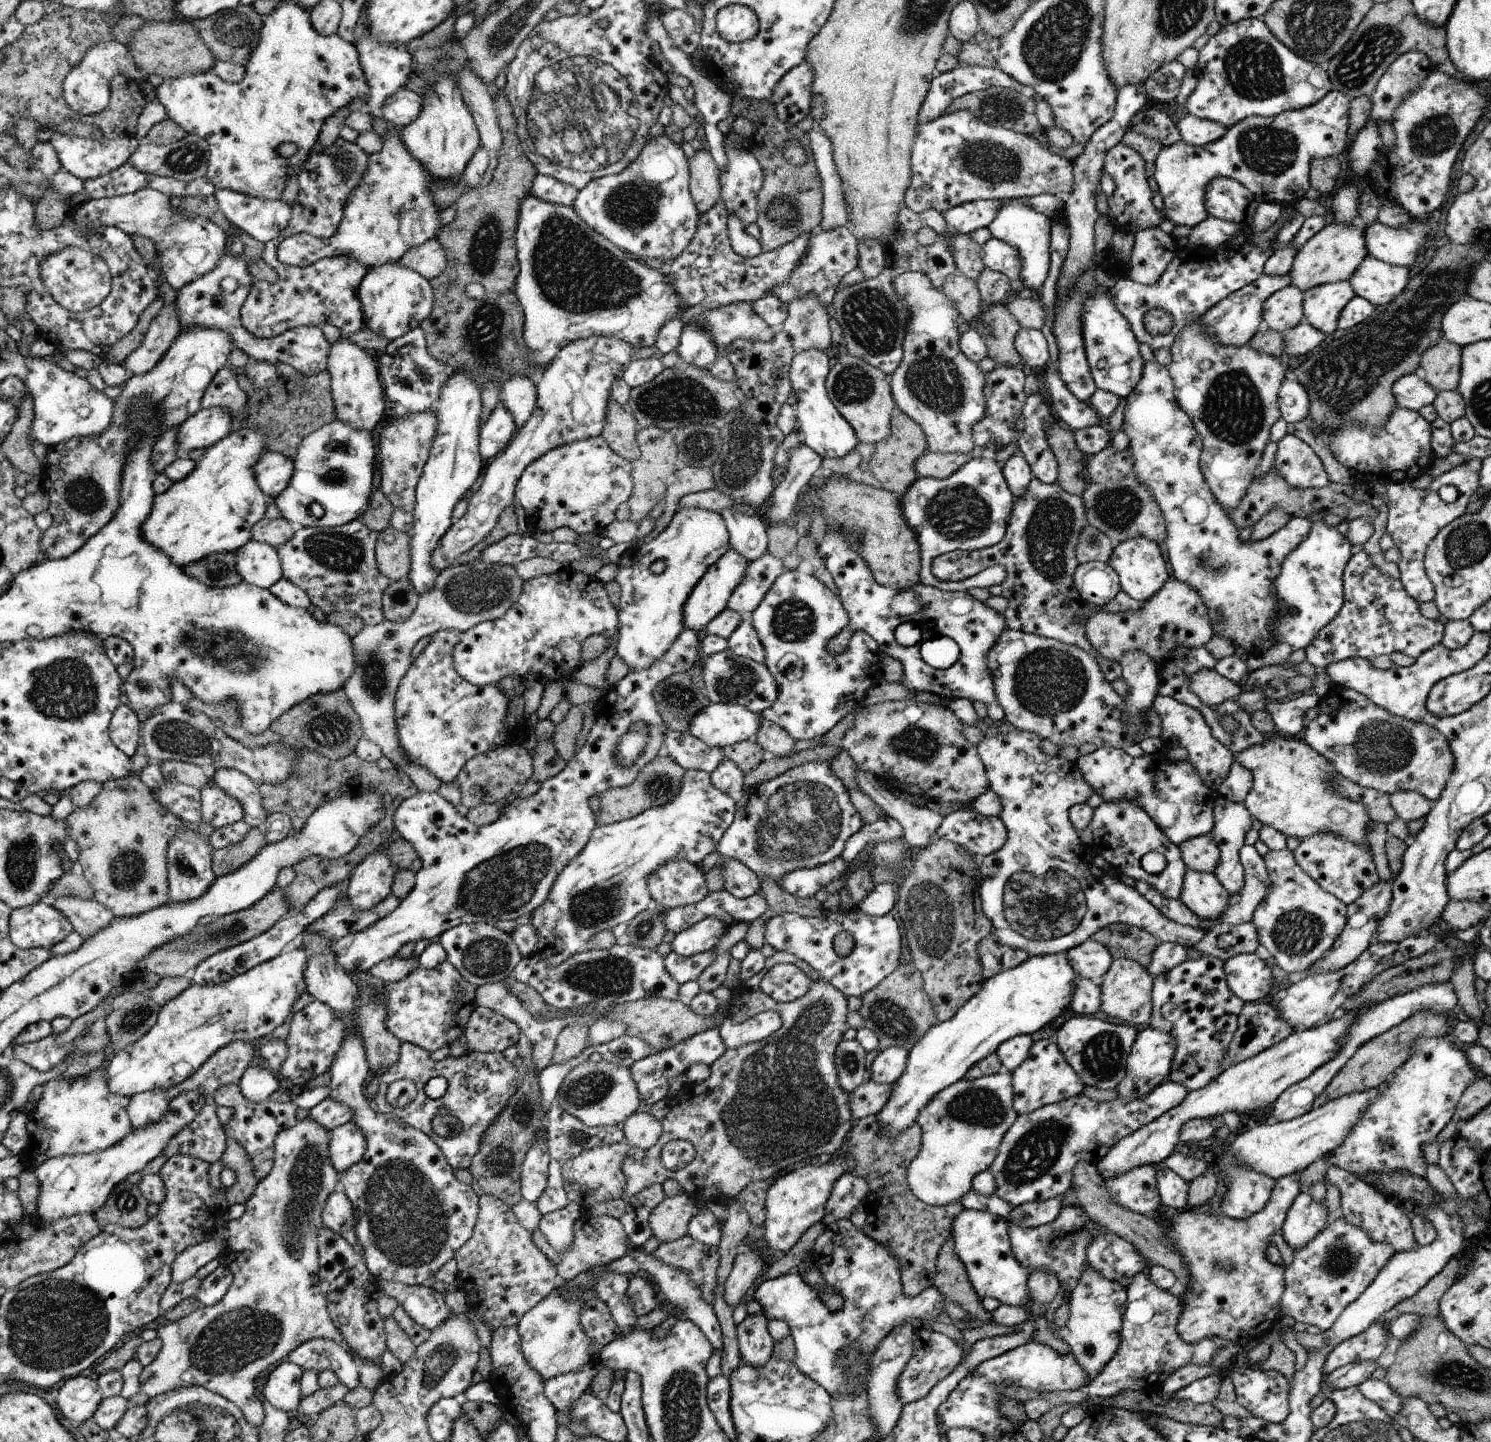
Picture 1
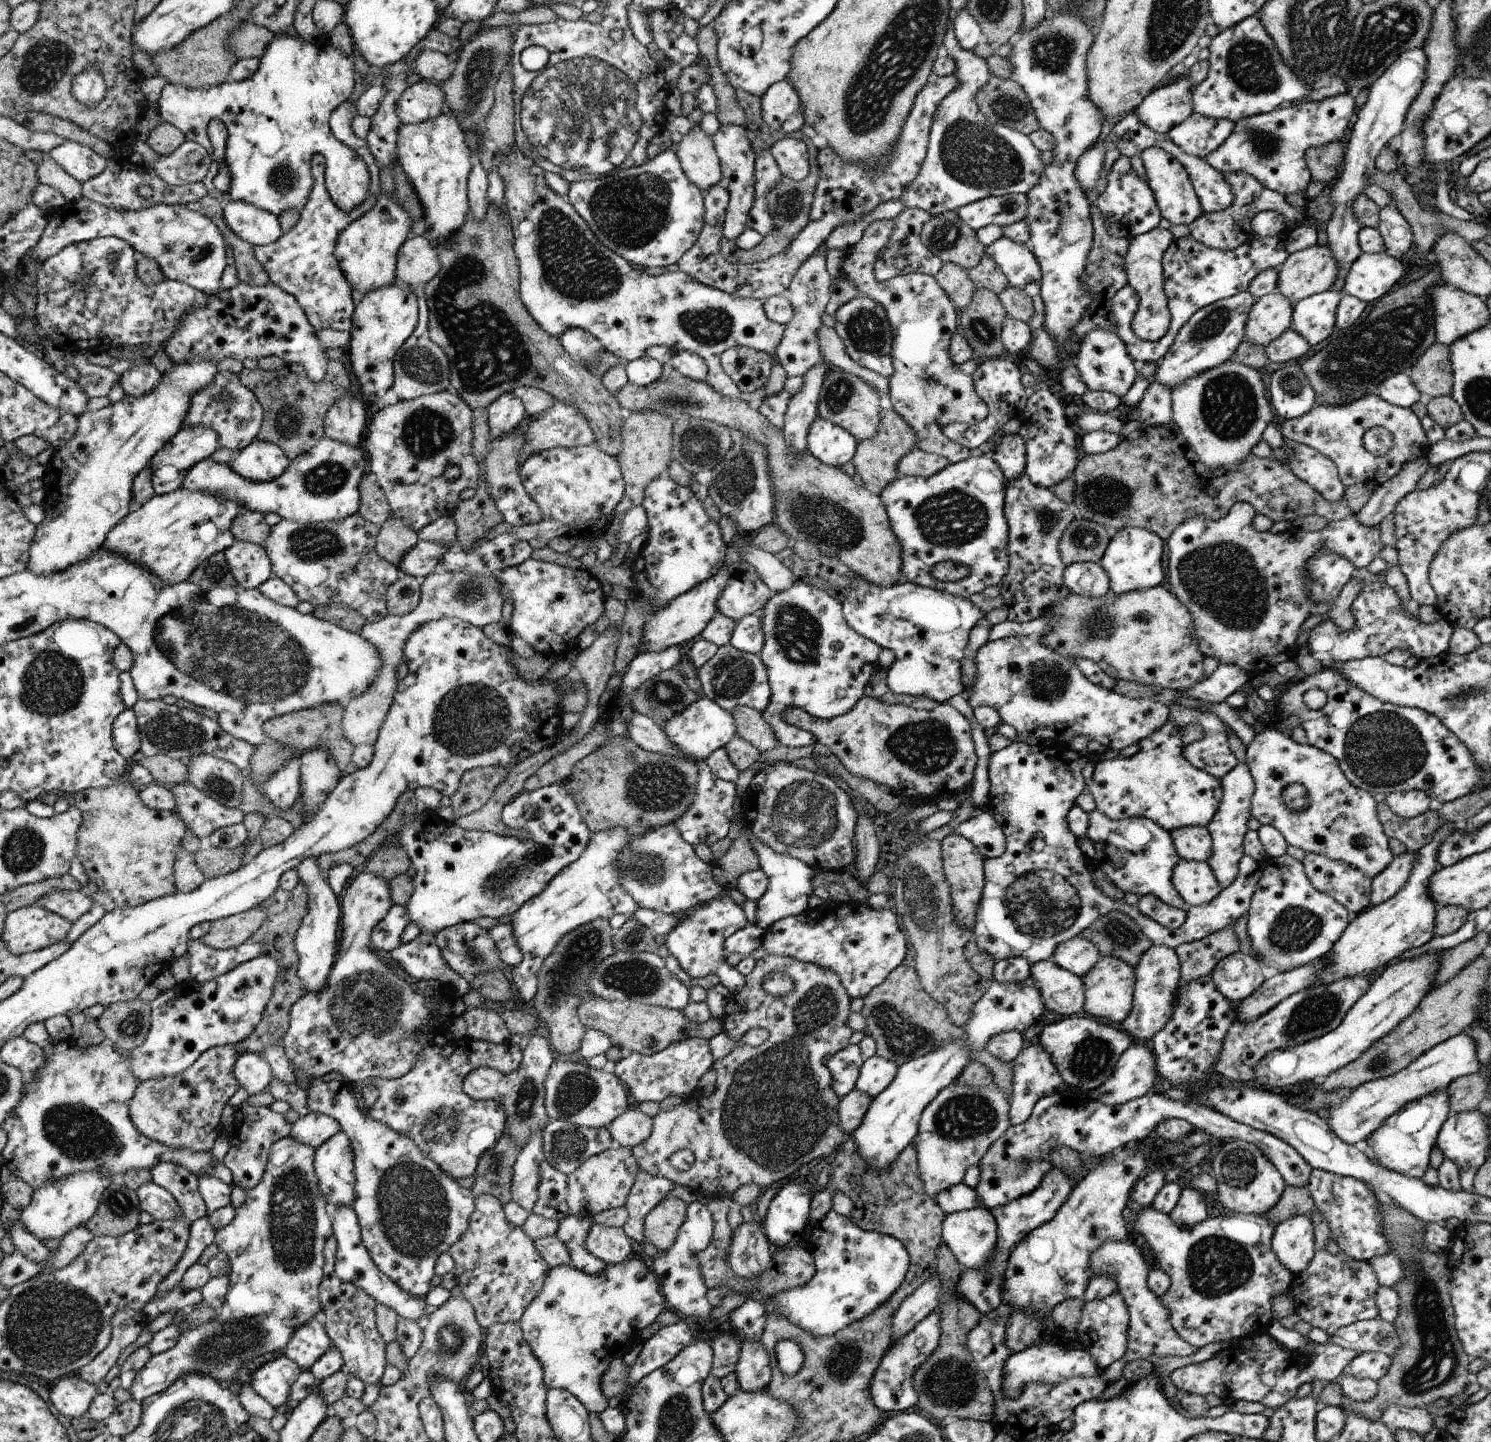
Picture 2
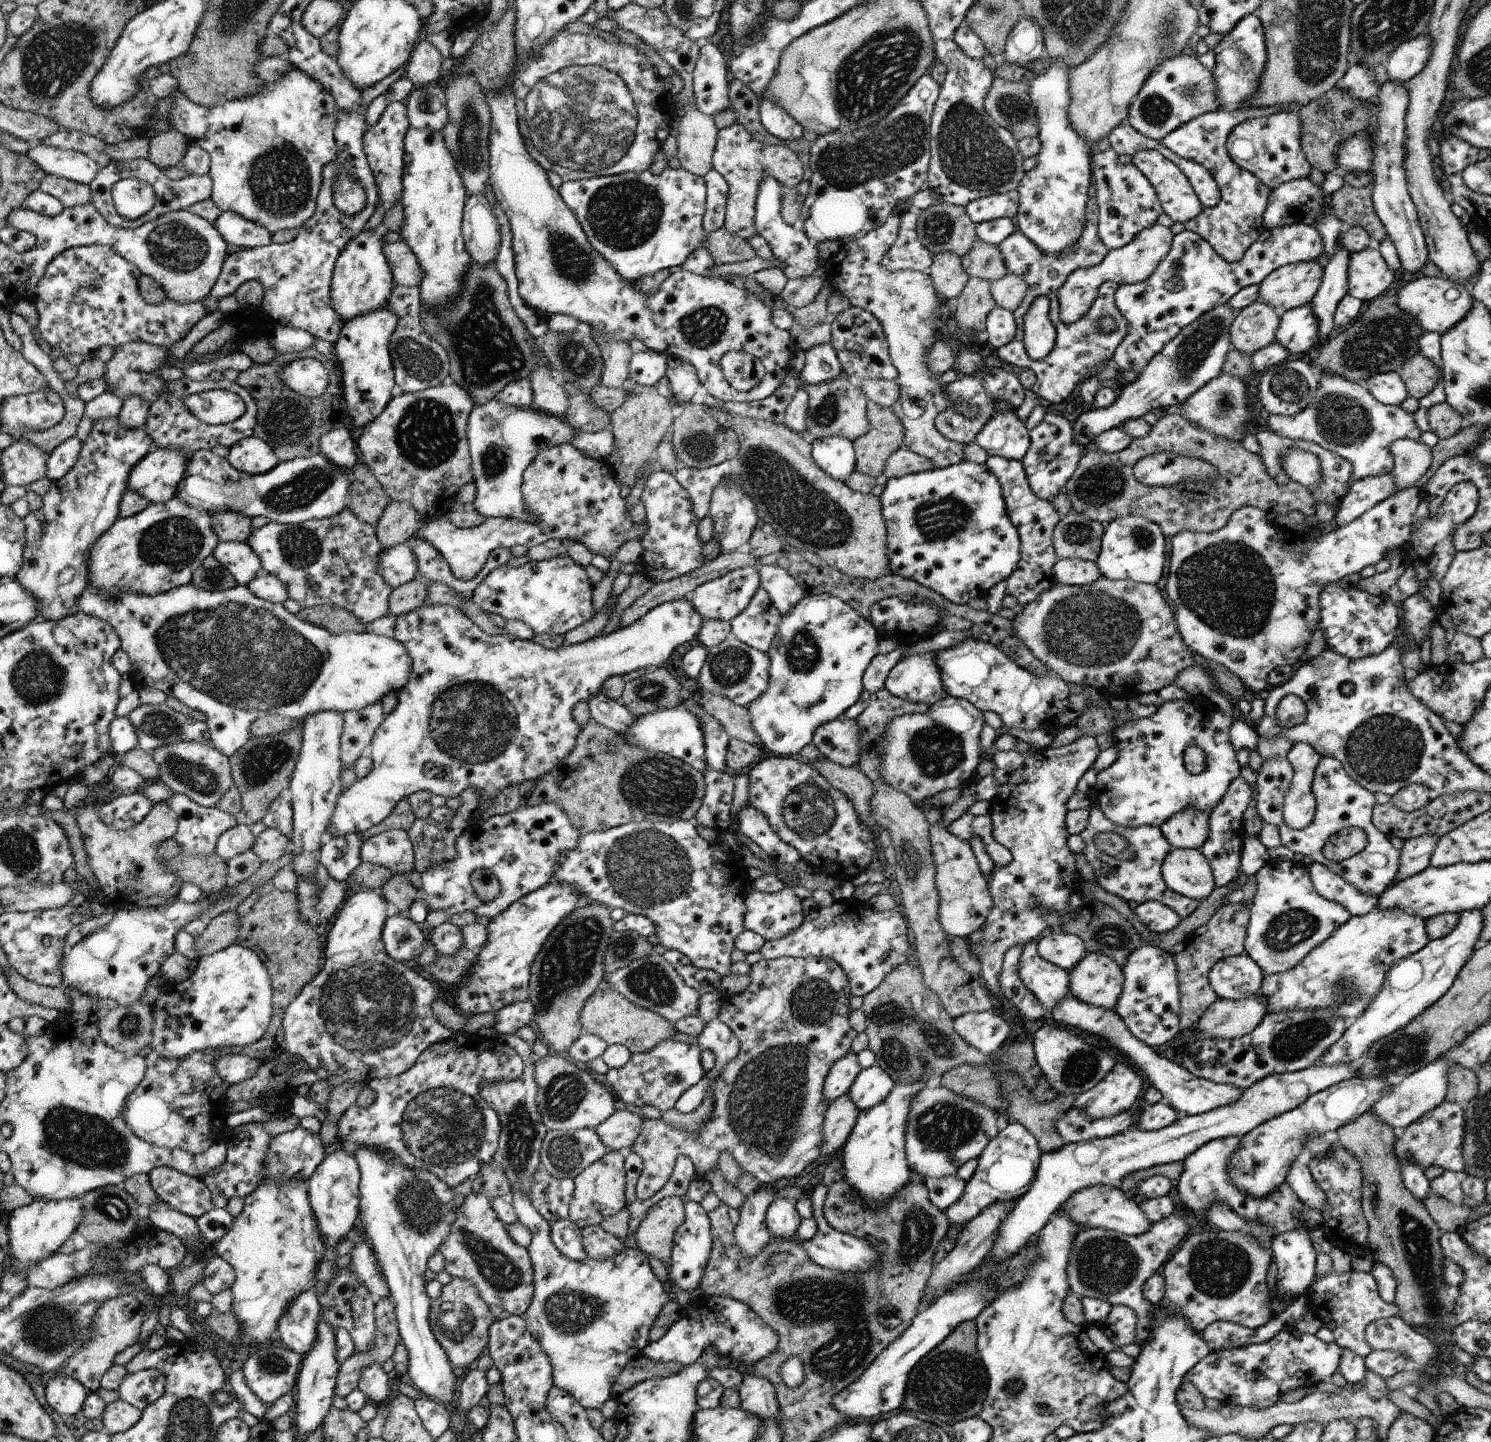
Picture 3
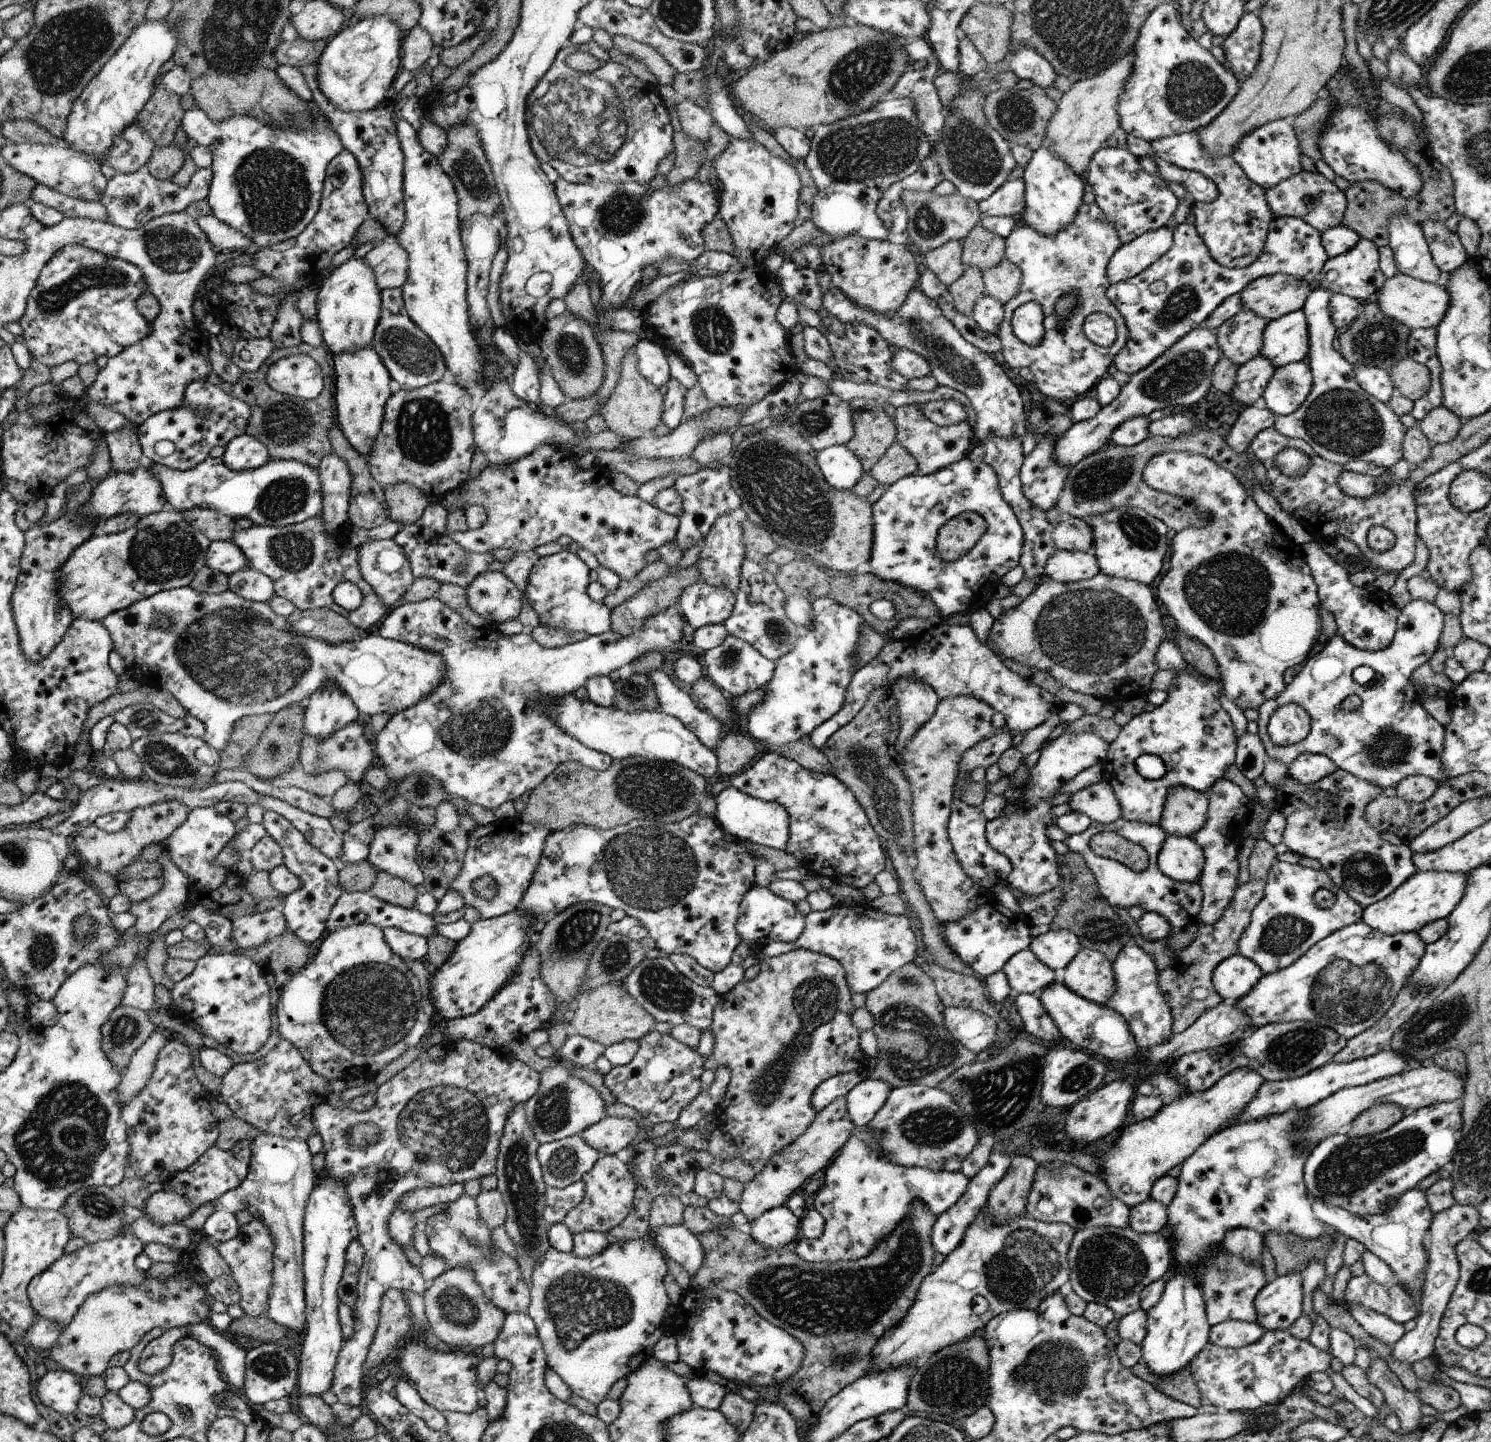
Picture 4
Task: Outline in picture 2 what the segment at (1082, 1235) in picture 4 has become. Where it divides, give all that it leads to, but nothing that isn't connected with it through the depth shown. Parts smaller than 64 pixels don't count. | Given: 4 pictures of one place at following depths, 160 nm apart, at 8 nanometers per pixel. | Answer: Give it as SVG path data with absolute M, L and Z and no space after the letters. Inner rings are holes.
M1184 1185L1179 1201L1168 1216L1176 1224L1191 1227L1204 1222L1212 1213L1212 1204L1206 1195ZM1108 1239L1100 1243L1089 1256L1090 1278L1098 1275L1111 1275L1117 1284L1119 1292L1126 1303L1129 1314L1129 1329L1127 1332L1127 1347L1124 1356L1113 1362L1107 1369L1104 1378L1110 1383L1123 1376L1123 1368L1130 1362L1146 1359L1148 1356L1164 1358L1164 1356L1188 1356L1198 1351L1198 1348L1187 1343L1170 1324L1169 1310L1162 1304L1147 1285L1150 1268L1144 1255L1146 1249L1138 1247L1129 1239Z

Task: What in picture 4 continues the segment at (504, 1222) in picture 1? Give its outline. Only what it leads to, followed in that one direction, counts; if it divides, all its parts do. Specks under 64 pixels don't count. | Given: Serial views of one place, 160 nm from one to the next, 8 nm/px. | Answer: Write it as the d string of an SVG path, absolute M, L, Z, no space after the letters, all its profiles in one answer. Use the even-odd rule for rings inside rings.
M463 1194L451 1202L446 1210L429 1217L424 1224L429 1247L444 1257L448 1269L462 1265L472 1269L485 1295L506 1314L528 1312L532 1288L521 1277L521 1268L515 1256L504 1254L493 1246L491 1231L480 1220L475 1198Z

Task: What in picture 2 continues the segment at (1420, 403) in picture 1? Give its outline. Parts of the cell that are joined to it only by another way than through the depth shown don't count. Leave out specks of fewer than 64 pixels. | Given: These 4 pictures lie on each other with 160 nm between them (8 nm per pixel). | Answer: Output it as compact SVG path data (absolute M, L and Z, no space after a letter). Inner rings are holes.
M1407 372L1385 378L1378 387L1378 396L1397 407L1411 407L1416 401L1426 399L1418 392Z

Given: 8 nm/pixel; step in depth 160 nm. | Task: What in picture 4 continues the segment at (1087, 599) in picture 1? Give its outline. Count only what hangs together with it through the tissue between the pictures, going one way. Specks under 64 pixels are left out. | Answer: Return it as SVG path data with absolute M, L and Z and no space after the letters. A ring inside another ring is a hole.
M1057 548L1045 564L1047 580L1064 584L1089 579L1100 572L1093 551L1067 551Z

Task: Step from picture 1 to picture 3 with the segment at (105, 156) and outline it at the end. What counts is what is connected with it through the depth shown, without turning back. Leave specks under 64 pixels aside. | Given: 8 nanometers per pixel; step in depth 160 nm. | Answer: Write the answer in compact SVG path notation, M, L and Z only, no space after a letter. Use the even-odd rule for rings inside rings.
M38 142L30 144L26 155L38 164L42 175L57 176L81 185L92 183L100 172L100 166L93 157L72 149L61 149Z

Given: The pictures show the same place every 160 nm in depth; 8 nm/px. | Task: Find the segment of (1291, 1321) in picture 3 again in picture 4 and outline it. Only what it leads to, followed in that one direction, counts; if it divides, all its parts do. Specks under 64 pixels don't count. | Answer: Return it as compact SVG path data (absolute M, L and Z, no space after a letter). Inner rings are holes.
M1229 1320L1211 1326L1209 1342L1224 1348L1242 1348L1256 1342L1266 1332L1258 1323Z

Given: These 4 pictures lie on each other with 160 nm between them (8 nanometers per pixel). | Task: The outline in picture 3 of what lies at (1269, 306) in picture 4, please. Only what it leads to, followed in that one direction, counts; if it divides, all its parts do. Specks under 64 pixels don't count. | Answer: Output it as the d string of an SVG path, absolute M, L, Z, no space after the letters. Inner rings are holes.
M1314 261L1277 268L1259 284L1260 301L1280 313L1308 305L1320 286L1323 272Z

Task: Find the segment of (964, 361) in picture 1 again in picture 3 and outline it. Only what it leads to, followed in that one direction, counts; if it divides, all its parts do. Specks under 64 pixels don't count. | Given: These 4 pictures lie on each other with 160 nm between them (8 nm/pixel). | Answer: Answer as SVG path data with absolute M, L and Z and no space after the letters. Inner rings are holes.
M890 215L886 224L861 239L844 241L839 251L828 259L824 276L833 290L848 298L852 307L862 307L873 313L884 326L889 355L899 372L895 381L900 385L900 398L892 409L905 427L904 444L912 452L933 462L934 469L939 469L961 463L965 457L965 445L946 438L938 430L938 414L952 405L961 415L973 419L978 409L952 401L945 390L947 385L939 381L941 376L935 375L927 367L925 356L929 355L934 342L941 337L935 324L938 319L945 317L944 301L937 294L929 273L912 269L892 271L884 269L881 264L896 240L900 221L900 216Z

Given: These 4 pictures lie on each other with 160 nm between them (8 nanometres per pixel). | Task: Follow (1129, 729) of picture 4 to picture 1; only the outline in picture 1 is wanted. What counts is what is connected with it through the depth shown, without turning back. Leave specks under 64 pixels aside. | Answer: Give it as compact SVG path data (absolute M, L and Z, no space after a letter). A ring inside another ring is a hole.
M1100 747L1089 755L1080 756L1076 763L1084 780L1099 794L1104 803L1114 801L1130 801L1140 804L1142 808L1155 820L1162 832L1174 843L1209 833L1213 827L1213 806L1216 791L1208 788L1204 781L1197 775L1194 765L1185 758L1183 761L1175 761L1169 757L1165 749L1159 752L1144 754L1140 757L1131 757L1122 749L1114 747Z

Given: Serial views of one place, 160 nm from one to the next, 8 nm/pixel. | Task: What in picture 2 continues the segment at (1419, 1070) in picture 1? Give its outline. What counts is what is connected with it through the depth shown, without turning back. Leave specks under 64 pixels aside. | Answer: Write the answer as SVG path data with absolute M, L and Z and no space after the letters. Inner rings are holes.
M1446 1091L1423 1096L1420 1100L1405 1104L1366 1139L1374 1154L1372 1160L1411 1179L1422 1179L1428 1170L1438 1132L1450 1115L1449 1094Z

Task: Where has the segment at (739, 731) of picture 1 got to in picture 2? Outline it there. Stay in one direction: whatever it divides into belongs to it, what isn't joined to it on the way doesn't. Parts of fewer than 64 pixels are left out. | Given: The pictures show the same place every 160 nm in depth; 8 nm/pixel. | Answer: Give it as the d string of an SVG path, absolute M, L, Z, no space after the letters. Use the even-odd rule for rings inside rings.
M702 696L689 704L681 713L670 717L662 727L668 736L668 740L679 752L692 761L704 761L724 747L729 740L737 734L736 721L732 712L723 709L713 700Z

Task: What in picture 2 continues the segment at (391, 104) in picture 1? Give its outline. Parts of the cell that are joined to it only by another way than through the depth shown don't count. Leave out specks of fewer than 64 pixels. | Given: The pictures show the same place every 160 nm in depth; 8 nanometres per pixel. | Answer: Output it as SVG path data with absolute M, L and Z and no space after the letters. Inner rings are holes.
M421 80L408 87L397 104L401 124L417 125L443 114L445 92L430 81Z

